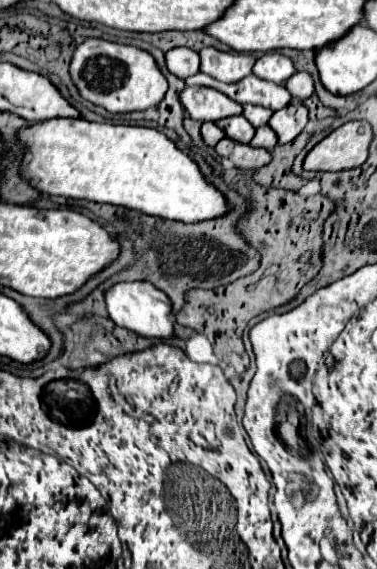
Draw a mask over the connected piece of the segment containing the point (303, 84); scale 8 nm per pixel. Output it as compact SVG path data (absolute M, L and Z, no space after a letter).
M294 73L286 83L284 87L292 93L292 97L300 97L300 99L306 99L314 93L314 81L308 73Z

